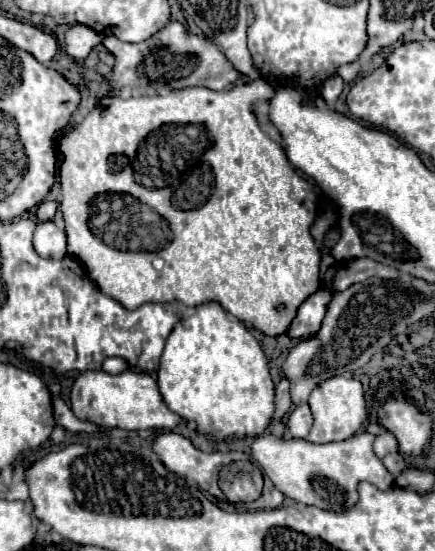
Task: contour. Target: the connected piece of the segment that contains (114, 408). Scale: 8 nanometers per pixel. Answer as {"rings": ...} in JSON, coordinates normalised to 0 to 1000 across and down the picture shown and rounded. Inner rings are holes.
{"rings":[[[198,673],[166,699],[161,713],[166,750],[179,760],[211,760],[211,768],[230,768],[230,775],[271,775],[271,779],[400,779],[418,768],[418,757],[395,750],[368,710],[359,691],[336,677],[285,673],[276,681],[248,681],[239,673]]]}

